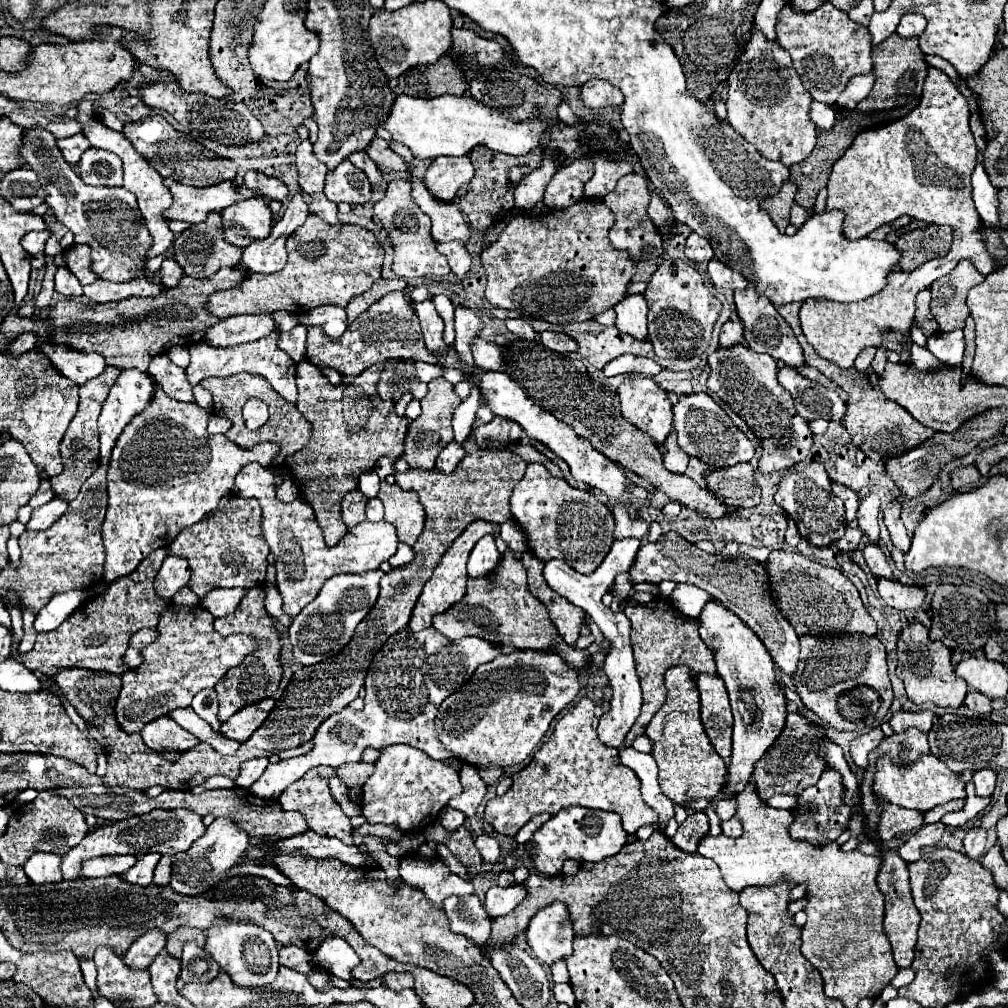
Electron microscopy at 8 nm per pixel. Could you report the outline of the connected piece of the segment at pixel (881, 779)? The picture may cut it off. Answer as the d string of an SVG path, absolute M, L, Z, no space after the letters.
M931 752L919 754L919 760L913 764L907 764L907 766L901 766L897 760L887 758L887 754L883 754L877 762L877 772L875 772L875 780L873 780L873 794L881 796L889 804L917 810L917 812L927 812L939 804L967 796L965 784L961 782L961 774L951 772L945 766L945 762L939 762L939 758Z

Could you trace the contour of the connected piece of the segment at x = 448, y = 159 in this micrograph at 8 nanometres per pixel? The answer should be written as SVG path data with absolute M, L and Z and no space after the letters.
M439 156L427 168L423 184L433 198L441 202L453 202L459 192L459 186L469 182L473 178L473 172L475 170L469 162L469 156Z

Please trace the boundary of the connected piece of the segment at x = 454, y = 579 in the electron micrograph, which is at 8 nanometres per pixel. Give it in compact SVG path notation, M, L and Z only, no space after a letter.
M473 522L471 526L467 526L467 530L453 542L453 546L443 554L443 560L439 562L437 570L433 572L431 580L425 584L417 604L415 604L415 610L413 610L413 616L411 616L411 622L409 622L409 628L411 632L419 632L427 626L431 626L431 620L435 614L441 614L445 612L447 608L451 608L455 602L459 602L463 596L465 596L465 586L467 586L467 560L469 560L469 554L475 546L475 542L485 536L487 532L491 534L493 530L493 524L491 522Z

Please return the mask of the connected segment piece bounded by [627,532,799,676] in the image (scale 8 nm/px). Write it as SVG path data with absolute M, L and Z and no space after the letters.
M669 532L669 534L661 534L661 538L655 544L649 542L641 546L627 574L629 574L631 584L639 584L639 582L659 584L663 580L673 580L673 582L693 584L705 590L709 596L713 596L725 608L737 614L743 622L747 622L749 628L753 628L753 632L767 646L777 668L781 668L789 676L795 672L795 666L799 660L799 636L795 634L787 618L779 614L779 608L775 606L775 600L771 598L769 576L763 562L757 562L755 558L749 558L749 556L723 558L715 554L705 554L703 550L699 550L695 544L687 542L679 534Z

